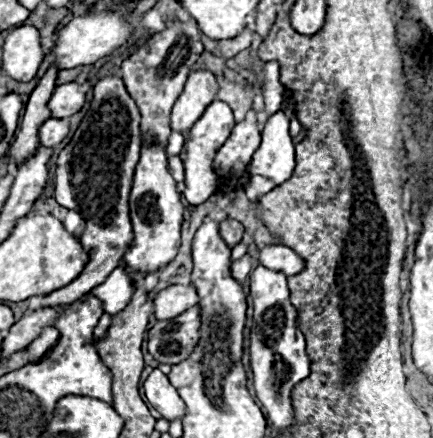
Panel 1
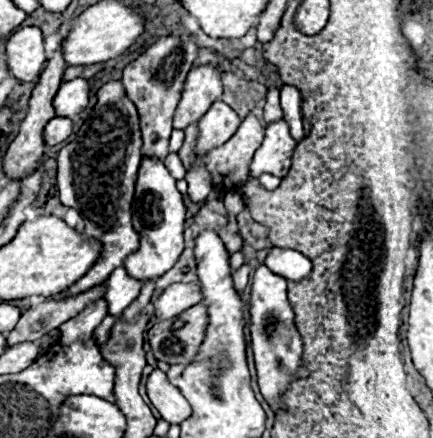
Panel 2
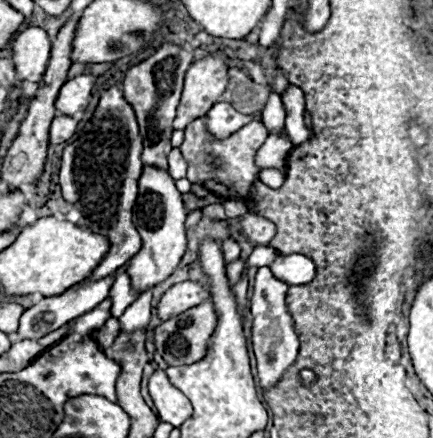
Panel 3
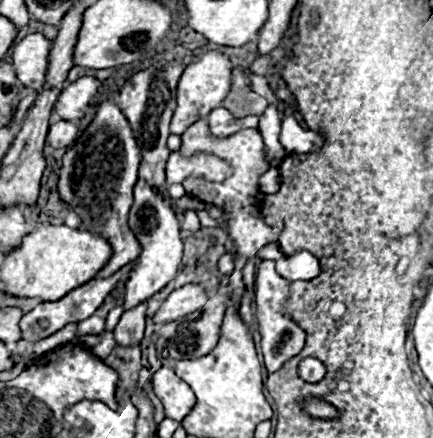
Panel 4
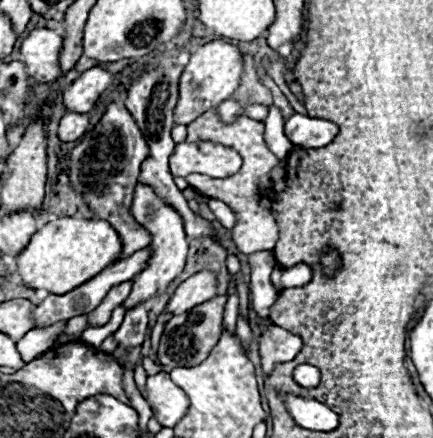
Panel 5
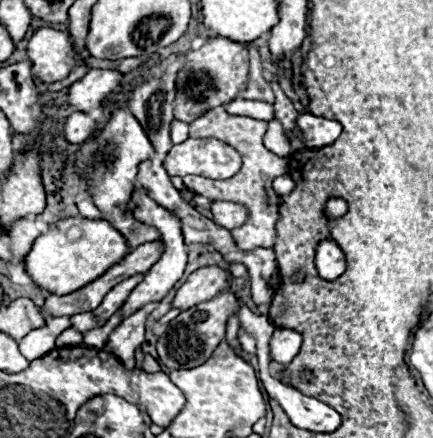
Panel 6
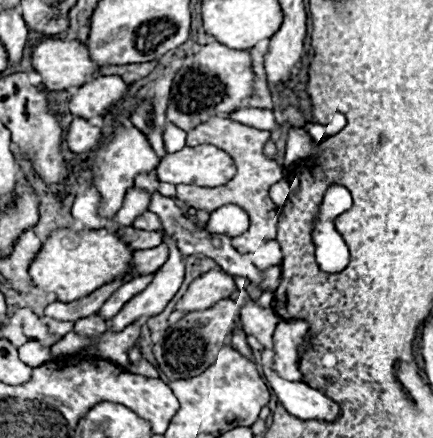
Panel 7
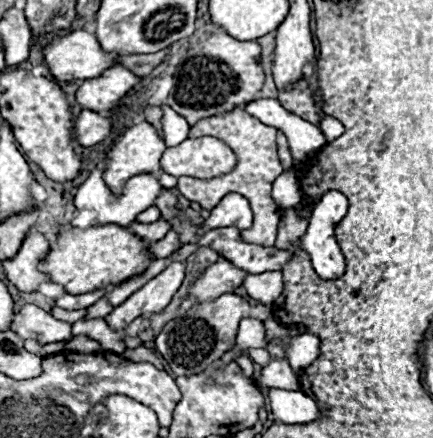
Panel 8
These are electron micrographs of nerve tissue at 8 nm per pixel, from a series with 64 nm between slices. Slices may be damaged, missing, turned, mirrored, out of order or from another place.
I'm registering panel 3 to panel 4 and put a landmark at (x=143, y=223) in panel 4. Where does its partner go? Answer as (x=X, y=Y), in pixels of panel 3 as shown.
(x=148, y=216)

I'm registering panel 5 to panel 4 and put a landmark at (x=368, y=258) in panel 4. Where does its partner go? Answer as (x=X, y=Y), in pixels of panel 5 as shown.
(x=363, y=265)

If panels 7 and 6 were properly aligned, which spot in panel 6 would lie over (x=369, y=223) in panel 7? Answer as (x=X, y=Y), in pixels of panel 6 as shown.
(x=366, y=231)

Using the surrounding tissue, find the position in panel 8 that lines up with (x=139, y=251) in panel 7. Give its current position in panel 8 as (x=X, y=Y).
(x=142, y=243)

